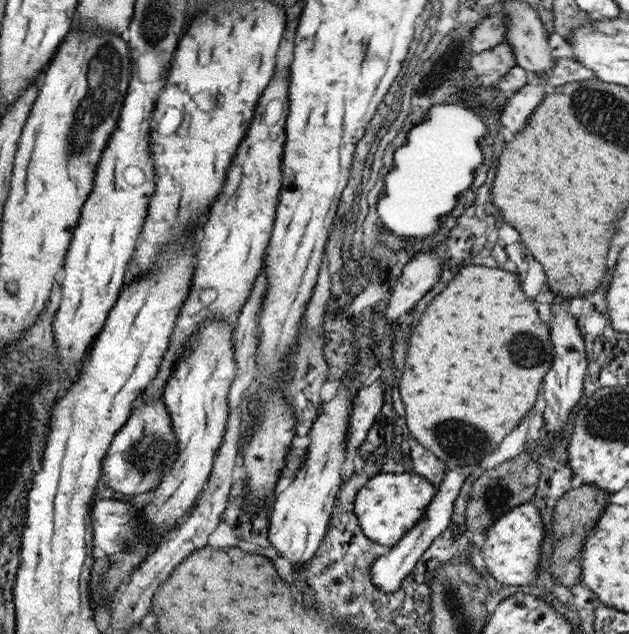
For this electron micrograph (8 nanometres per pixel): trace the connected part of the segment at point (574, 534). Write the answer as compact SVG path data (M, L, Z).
M582 484L577 489L571 489L565 493L554 506L554 514L552 514L552 545L554 552L550 555L548 570L550 575L554 575L555 580L560 580L565 586L574 585L580 580L582 574L581 553L588 537L588 533L592 531L598 517L602 516L606 506L609 505L609 493L603 489L597 488L595 485Z

